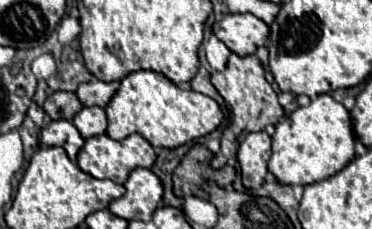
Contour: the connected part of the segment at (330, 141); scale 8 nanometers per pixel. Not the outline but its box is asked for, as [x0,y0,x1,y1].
[268,93,356,185]

